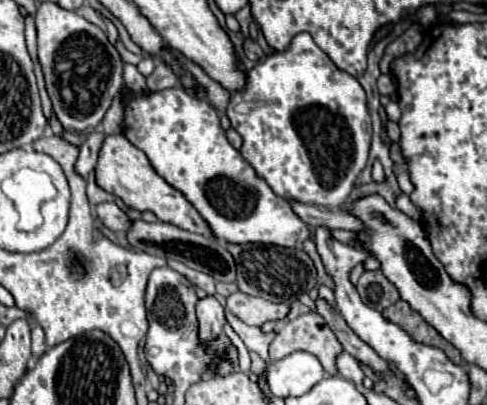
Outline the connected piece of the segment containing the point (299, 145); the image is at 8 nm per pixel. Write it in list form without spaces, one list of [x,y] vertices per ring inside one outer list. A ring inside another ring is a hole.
[[[308,32],[294,36],[284,52],[270,54],[246,72],[246,86],[230,96],[228,118],[244,140],[240,148],[242,158],[284,200],[314,204],[328,210],[340,208],[368,162],[372,124],[366,92],[354,76],[336,68]]]

